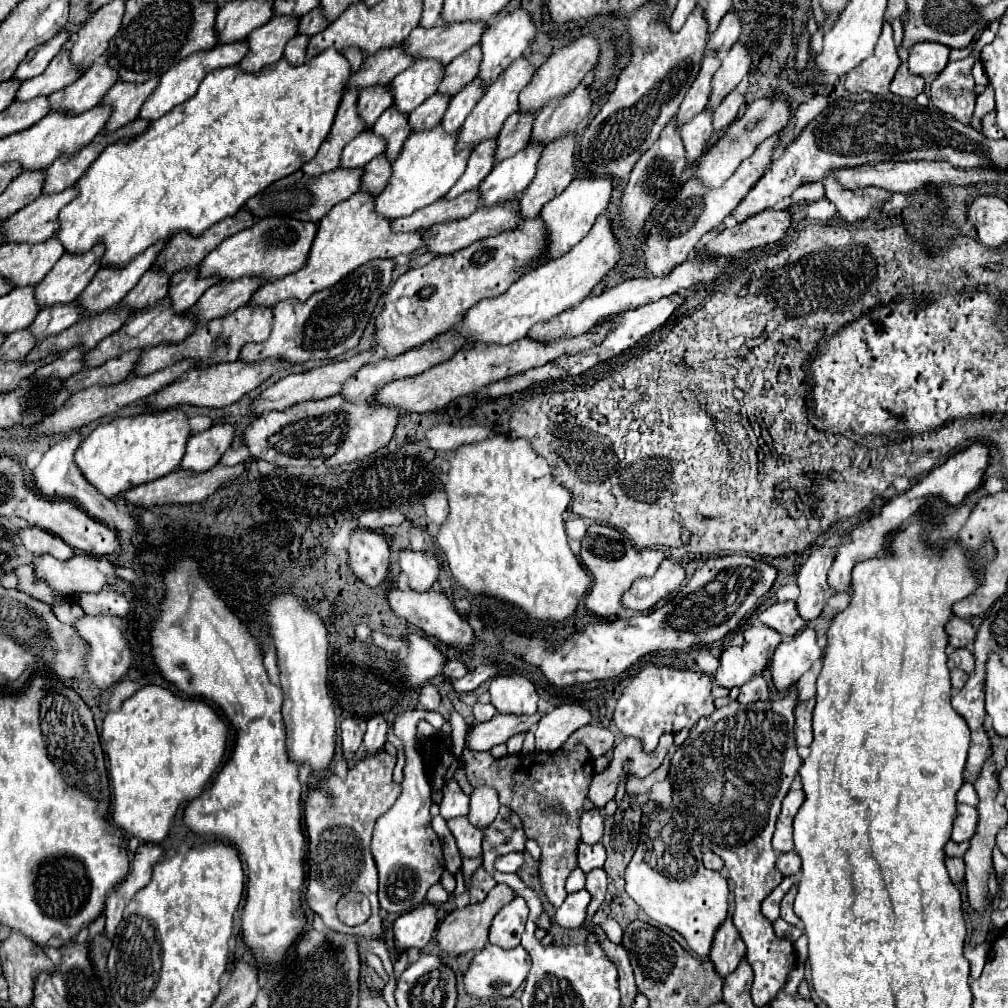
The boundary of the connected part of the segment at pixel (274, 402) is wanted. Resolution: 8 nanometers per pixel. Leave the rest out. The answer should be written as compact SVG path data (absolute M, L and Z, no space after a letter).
M362 352L354 358L348 358L344 362L332 362L332 364L326 364L326 366L320 366L320 368L312 368L304 374L290 374L282 380L278 380L276 384L272 384L270 388L266 388L260 396L256 396L252 400L252 416L262 416L266 412L272 412L272 410L286 410L294 404L300 404L300 402L308 402L308 400L322 400L322 398L328 398L328 396L334 396L340 392L340 384L352 376L354 372L358 372L362 366L366 366L368 362L372 360L372 352Z

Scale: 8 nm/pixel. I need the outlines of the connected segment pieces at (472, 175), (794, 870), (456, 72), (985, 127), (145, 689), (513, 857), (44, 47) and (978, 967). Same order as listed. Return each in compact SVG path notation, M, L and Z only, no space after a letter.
M486 140L478 144L478 148L472 150L468 158L466 172L460 176L460 180L450 188L450 192L444 198L458 198L460 194L478 188L478 184L490 174L490 168L494 168L494 140Z
M796 852L780 854L776 868L782 872L782 876L794 876L800 872L800 856Z
M472 46L470 50L466 50L462 56L454 58L446 68L444 68L444 76L442 82L438 86L438 94L444 96L454 96L458 94L466 84L470 84L470 80L476 78L478 74L478 64L480 64L482 52L480 46Z
M994 112L986 114L986 116L980 120L980 126L982 126L982 132L984 132L984 136L992 136L992 138L1004 138L1004 132L1002 132L1000 128L996 128Z
M142 686L134 696L130 696L122 708L118 712L108 712L102 724L102 744L106 744L106 754L108 754L108 762L110 762L110 780L112 780L112 810L110 810L110 818L114 820L116 826L124 828L126 832L142 838L144 842L162 842L168 836L172 818L176 814L176 810L180 808L180 804L190 802L194 798L198 798L202 794L202 790L208 786L212 774L216 772L216 768L222 764L224 760L224 752L226 752L226 740L228 740L228 724L216 714L216 710L212 706L208 706L204 700L200 698L186 698L186 696L178 696L174 690L164 688L164 686Z
M512 852L512 854L506 854L506 856L498 856L496 862L494 862L494 870L498 872L516 872L520 866L522 866L524 858L520 852Z
M60 32L60 34L54 36L50 42L40 44L38 48L30 50L30 52L26 54L26 58L22 60L22 64L16 68L16 72L14 72L12 78L16 78L18 82L24 82L24 80L28 80L28 78L38 76L38 74L50 64L50 60L58 54L58 50L68 42L68 38L70 38L70 34Z
M980 944L972 956L970 956L970 980L978 980L982 974L982 968L986 964L986 956L988 956L988 946Z

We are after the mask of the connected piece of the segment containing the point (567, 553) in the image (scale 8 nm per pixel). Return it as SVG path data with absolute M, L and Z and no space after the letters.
M492 436L492 438L486 438L486 440L476 442L476 444L460 446L452 454L450 464L452 466L450 466L448 482L446 482L446 492L448 492L448 502L450 502L450 516L444 522L444 526L440 528L440 532L438 532L438 544L440 544L442 552L448 558L448 566L452 570L452 576L454 576L458 588L466 590L472 596L492 596L492 598L498 598L498 600L508 600L510 604L518 606L532 622L562 622L562 620L568 620L570 616L574 616L574 612L578 610L580 600L586 598L586 592L590 588L592 578L582 568L580 560L570 550L568 536L566 536L566 530L564 530L564 512L566 512L572 496L570 496L570 492L564 486L560 486L560 484L554 482L548 462L542 460L542 456L538 456L530 448L530 442L528 440L522 440L522 438L510 440L506 436Z

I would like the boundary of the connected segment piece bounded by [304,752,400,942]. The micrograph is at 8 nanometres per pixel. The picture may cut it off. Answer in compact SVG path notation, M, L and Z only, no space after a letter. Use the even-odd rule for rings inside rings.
M378 752L376 756L368 756L360 760L354 768L348 770L348 778L340 780L338 776L330 776L320 780L318 788L308 794L304 804L304 818L308 828L308 890L306 900L308 906L322 916L324 924L336 932L352 934L366 942L384 940L386 928L378 914L378 872L376 864L370 856L370 838L376 820L392 808L396 798L400 796L400 786L392 780L392 770L396 766L396 758L388 752ZM358 890L366 894L372 902L372 916L360 926L346 926L336 916L336 902L342 894Z

